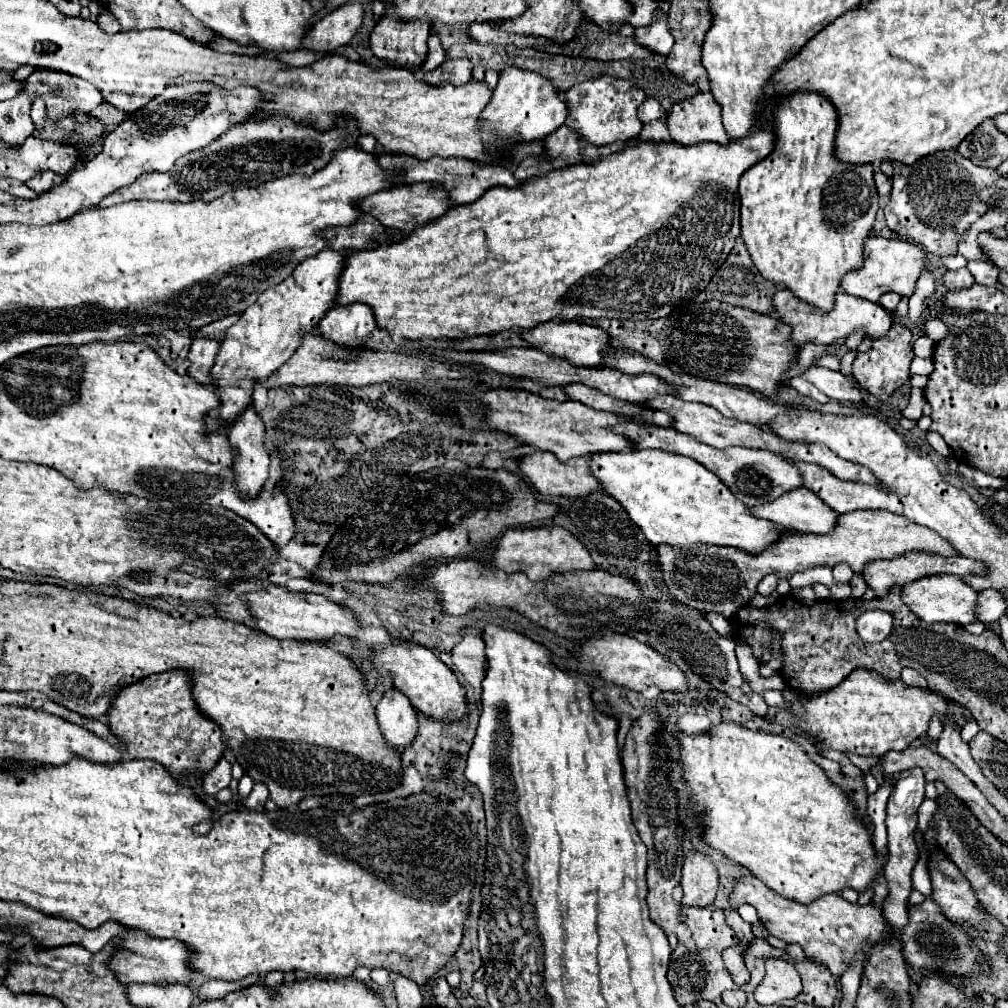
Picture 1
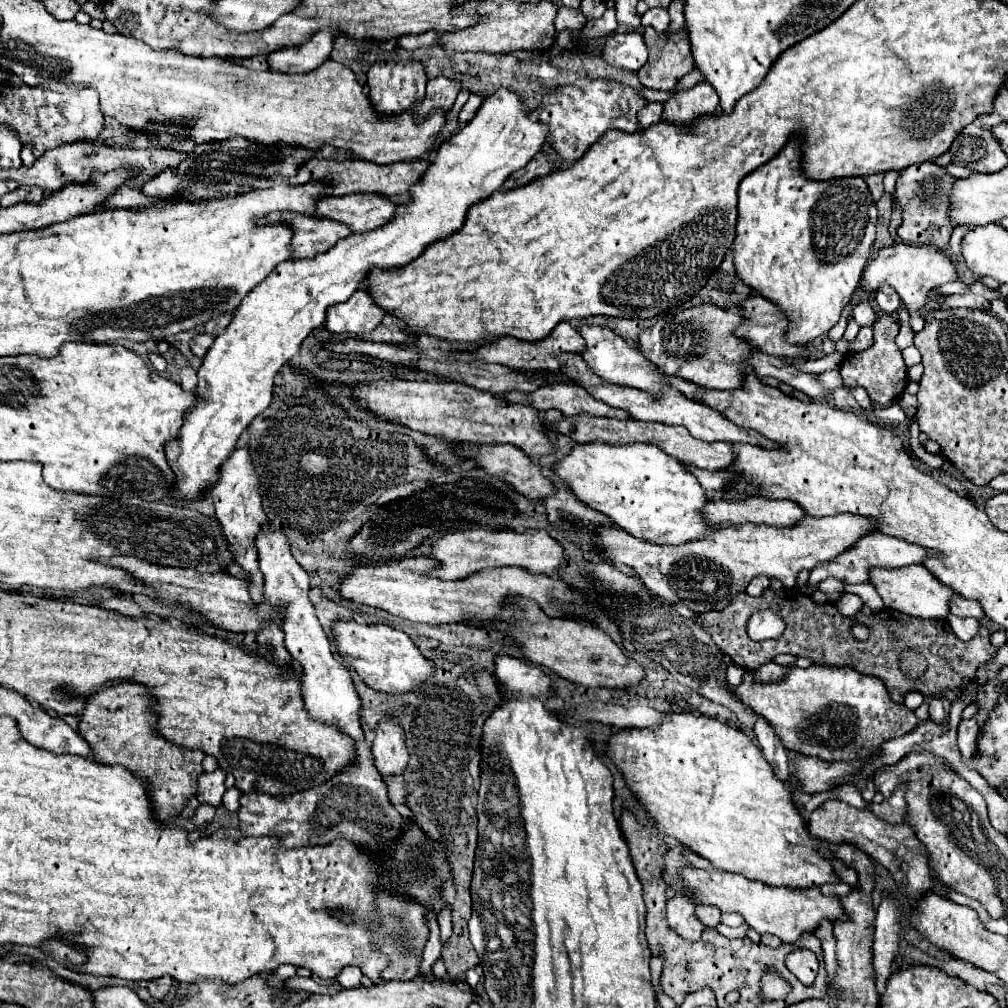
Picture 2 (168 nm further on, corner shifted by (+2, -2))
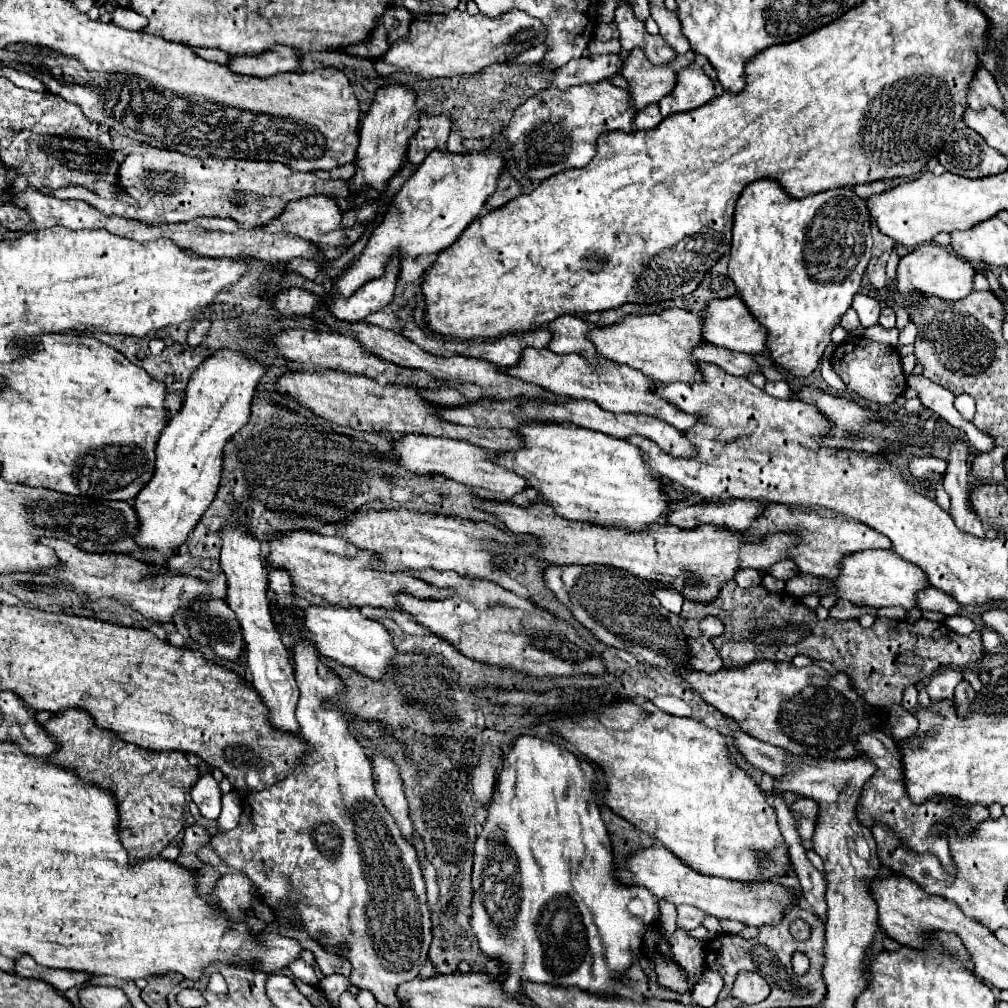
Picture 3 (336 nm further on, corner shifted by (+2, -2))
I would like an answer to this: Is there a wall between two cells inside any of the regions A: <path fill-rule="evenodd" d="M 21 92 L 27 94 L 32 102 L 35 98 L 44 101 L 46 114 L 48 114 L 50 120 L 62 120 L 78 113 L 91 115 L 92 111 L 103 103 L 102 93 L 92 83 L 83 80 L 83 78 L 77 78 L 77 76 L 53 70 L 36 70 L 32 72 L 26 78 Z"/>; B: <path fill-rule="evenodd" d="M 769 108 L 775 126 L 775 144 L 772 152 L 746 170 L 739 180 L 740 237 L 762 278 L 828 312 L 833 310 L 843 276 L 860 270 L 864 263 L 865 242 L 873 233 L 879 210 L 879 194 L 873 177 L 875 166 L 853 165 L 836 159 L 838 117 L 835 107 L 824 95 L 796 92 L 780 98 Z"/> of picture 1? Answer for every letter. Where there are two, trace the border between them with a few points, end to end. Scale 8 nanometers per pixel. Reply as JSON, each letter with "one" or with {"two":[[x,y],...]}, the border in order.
{"A":"one","B":"one"}

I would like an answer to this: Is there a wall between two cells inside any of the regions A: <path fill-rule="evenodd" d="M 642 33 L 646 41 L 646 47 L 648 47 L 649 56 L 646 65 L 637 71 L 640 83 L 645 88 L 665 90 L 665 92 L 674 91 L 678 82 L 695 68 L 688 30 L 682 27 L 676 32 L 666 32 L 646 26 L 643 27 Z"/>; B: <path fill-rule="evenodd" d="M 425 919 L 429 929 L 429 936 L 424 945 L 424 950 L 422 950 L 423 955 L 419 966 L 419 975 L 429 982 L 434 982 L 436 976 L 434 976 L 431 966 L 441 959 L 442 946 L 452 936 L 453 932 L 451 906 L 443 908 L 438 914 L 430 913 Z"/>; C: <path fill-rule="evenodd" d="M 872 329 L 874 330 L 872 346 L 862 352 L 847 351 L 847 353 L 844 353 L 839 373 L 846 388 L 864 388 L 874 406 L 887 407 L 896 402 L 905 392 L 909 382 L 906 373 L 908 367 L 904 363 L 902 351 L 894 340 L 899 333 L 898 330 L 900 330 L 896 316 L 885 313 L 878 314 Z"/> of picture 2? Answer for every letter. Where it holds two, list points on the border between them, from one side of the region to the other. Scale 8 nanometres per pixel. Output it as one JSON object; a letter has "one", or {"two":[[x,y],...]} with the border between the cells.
{"A":"one","B":{"two":[[437,914],[436,922],[439,929],[439,941],[442,944]]},"C":"one"}

